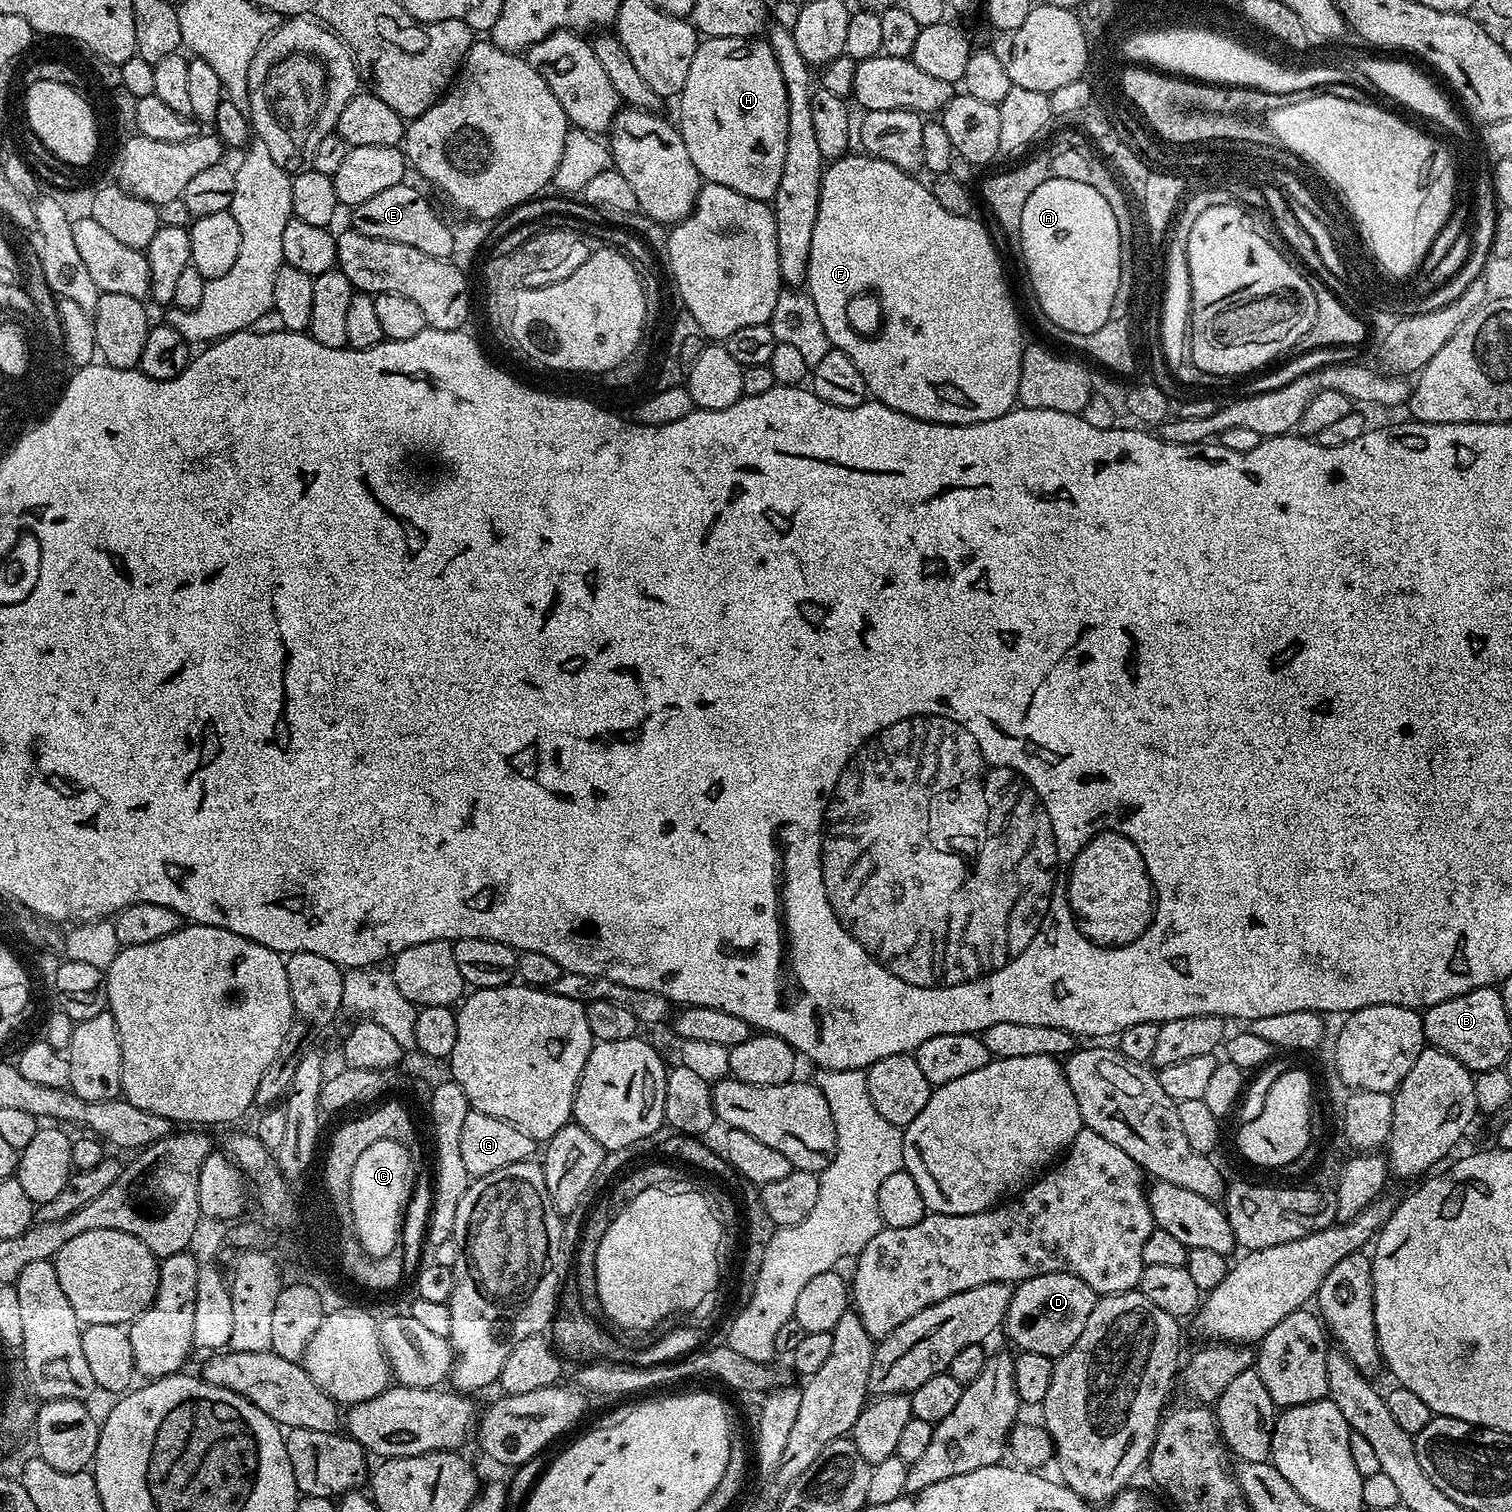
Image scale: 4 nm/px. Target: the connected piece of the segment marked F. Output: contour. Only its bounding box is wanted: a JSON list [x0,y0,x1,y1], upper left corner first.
[806,154,1026,424]

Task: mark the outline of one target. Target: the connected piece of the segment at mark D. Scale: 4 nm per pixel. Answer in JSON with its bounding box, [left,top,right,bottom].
[1002,1272,1097,1360]

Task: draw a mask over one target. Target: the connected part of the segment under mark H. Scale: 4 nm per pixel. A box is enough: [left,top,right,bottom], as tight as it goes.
[678,38,788,201]

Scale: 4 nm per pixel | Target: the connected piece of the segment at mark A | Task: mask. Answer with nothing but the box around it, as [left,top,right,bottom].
[1018,178,1122,334]

